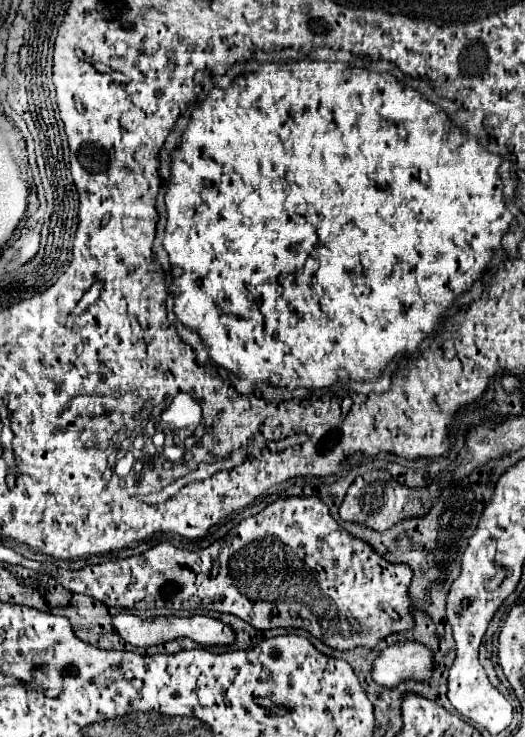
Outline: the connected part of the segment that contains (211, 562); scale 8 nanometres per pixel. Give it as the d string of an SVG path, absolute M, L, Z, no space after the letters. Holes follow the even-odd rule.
M288 497L270 503L258 515L240 521L230 533L206 549L178 549L170 543L160 543L146 553L102 563L90 565L80 571L64 571L54 565L46 565L48 571L64 589L72 593L82 593L94 597L106 607L118 609L158 609L166 607L170 611L180 611L182 607L204 607L218 613L230 613L256 629L274 629L288 627L288 611L292 605L300 605L298 613L306 623L306 629L314 637L318 635L318 623L322 627L322 641L338 651L346 651L352 647L368 647L374 649L386 635L396 631L414 629L412 615L412 599L410 599L410 581L412 569L404 563L390 563L380 557L372 545L366 541L352 537L344 527L340 527L332 515L328 505L322 503L320 497ZM312 581L320 581L320 589L312 585Z

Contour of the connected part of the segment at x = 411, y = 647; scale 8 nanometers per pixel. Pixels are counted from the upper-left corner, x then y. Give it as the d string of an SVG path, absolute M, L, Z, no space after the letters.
M398 643L382 651L372 665L372 679L396 687L402 679L426 681L434 671L432 651L420 643Z

